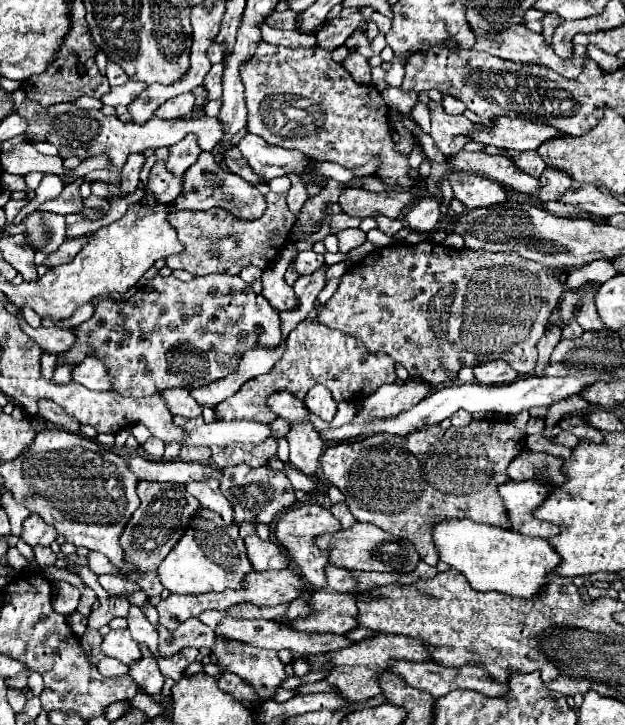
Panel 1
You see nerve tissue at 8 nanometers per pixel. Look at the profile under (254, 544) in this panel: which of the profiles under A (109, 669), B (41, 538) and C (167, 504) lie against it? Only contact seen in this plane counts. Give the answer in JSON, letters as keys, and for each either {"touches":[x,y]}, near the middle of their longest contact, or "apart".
{"A":"apart","B":"apart","C":"apart"}

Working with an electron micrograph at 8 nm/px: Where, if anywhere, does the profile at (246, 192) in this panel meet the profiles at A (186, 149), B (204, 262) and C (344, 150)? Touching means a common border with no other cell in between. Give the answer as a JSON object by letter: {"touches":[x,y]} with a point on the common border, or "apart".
{"A":{"touches":[193,164]},"B":{"touches":[225,211]},"C":"apart"}

